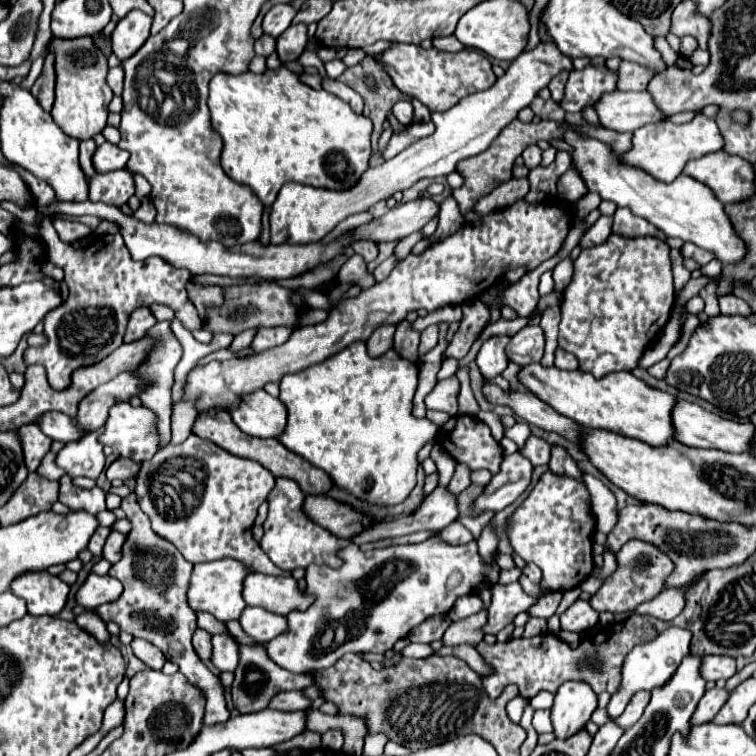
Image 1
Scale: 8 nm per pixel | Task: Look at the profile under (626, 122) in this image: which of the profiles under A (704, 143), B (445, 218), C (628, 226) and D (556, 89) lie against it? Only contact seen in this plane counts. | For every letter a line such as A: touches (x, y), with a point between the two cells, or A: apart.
A: touches (648, 123)
B: apart
C: apart
D: apart

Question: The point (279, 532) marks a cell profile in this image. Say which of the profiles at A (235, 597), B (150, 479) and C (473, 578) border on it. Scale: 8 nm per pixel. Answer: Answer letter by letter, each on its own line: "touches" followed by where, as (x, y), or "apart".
A: apart
B: touches (271, 560)
C: touches (337, 555)

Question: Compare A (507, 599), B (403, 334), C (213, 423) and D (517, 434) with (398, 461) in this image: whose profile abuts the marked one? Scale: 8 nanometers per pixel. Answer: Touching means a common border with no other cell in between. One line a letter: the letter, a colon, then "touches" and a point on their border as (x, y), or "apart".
A: apart
B: touches (402, 356)
C: touches (306, 460)
D: apart

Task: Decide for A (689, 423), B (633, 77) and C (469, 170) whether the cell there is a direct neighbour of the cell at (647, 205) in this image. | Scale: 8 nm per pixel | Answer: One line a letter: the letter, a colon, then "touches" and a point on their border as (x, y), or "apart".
A: apart
B: apart
C: touches (562, 132)

